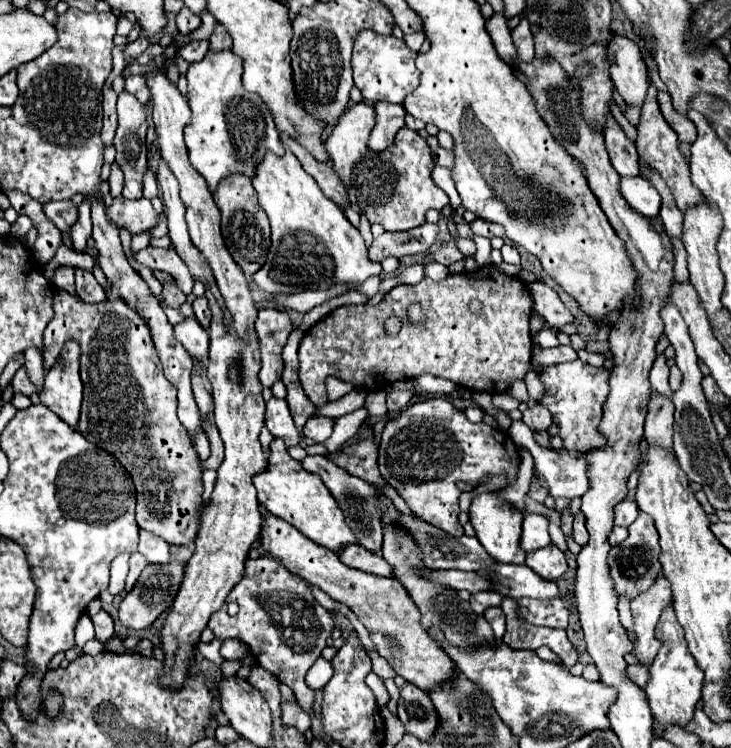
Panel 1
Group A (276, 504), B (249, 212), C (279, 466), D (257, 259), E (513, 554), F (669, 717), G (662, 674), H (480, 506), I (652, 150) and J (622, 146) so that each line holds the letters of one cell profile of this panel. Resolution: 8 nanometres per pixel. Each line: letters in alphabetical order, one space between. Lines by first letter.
A C
B D
E H
F G
I
J

